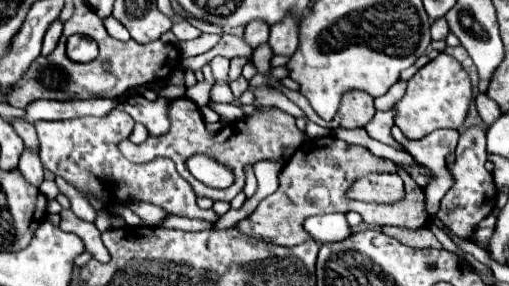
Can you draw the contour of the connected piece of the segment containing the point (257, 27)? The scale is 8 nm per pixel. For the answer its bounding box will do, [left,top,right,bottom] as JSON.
[245,21,269,49]

